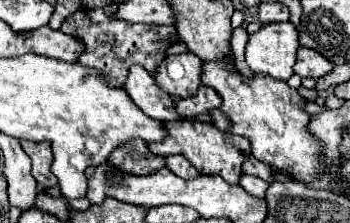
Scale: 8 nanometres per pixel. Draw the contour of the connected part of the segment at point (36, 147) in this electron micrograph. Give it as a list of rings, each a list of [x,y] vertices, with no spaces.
[[[20,141],[20,145],[28,153],[28,157],[32,159],[32,177],[38,181],[38,185],[46,187],[46,189],[56,187],[58,179],[50,171],[50,163],[52,163],[50,141],[42,141],[42,143]]]

